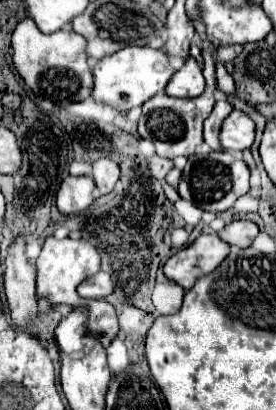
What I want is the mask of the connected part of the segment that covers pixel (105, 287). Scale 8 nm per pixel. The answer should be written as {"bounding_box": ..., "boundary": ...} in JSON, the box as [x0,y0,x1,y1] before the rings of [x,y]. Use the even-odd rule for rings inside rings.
{"bounding_box":[78,271,114,299],"boundary":[[[98,271],[96,275],[84,279],[78,285],[78,293],[80,297],[88,297],[88,299],[104,299],[114,291],[114,283],[110,279],[110,275],[106,275],[104,271]]]}

